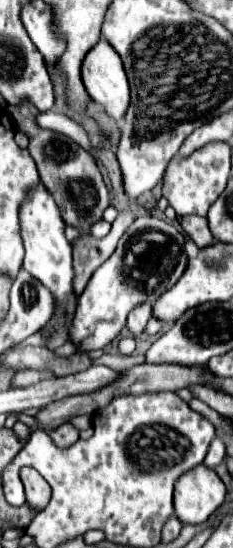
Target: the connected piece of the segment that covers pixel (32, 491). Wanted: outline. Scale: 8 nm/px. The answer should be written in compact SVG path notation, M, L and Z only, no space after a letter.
M23 468L21 470L21 480L23 480L23 486L25 486L27 504L31 504L31 508L35 508L37 512L43 510L47 506L49 498L51 498L51 486L33 468Z

